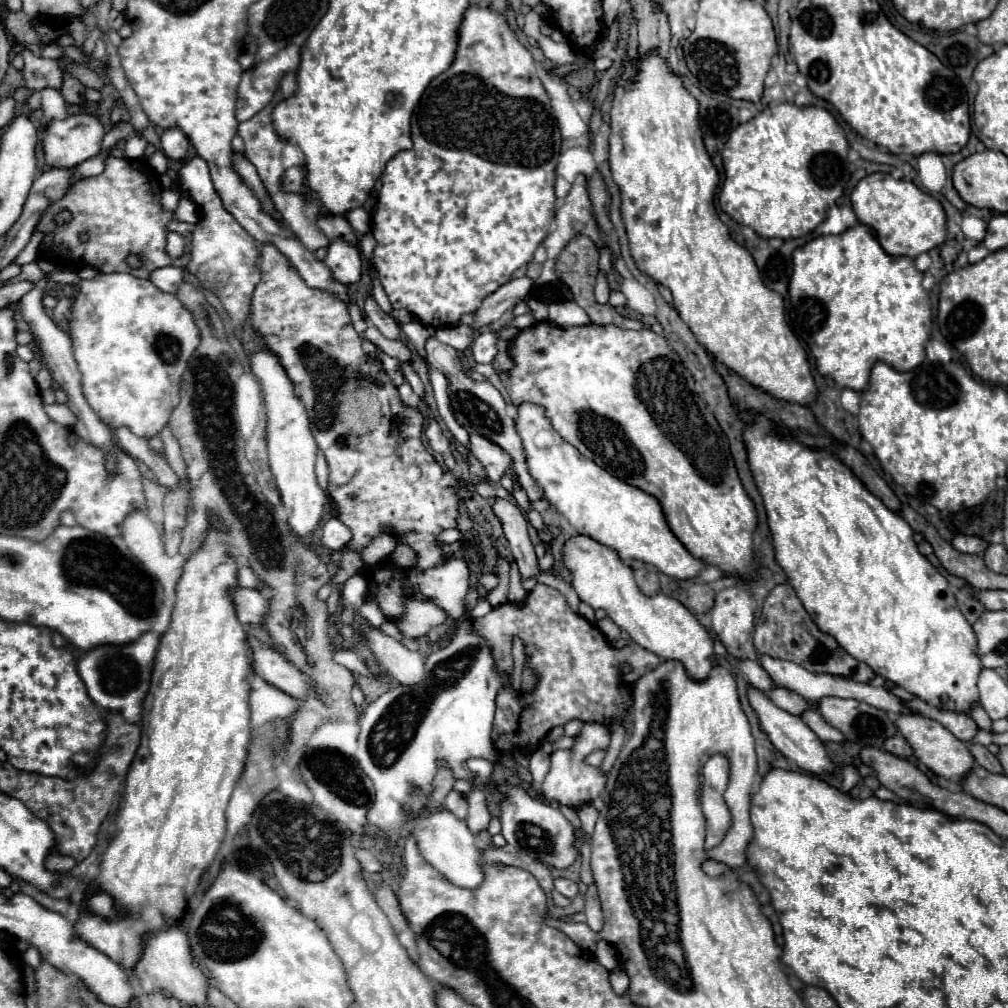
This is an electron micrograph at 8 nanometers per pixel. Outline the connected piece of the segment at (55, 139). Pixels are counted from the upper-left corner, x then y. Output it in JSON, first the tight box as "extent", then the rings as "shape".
{"extent":[44,113,104,167],"shape":[[[76,113],[76,115],[68,115],[66,119],[60,121],[50,121],[44,129],[44,153],[46,153],[46,165],[48,167],[76,167],[78,163],[98,155],[98,151],[102,149],[102,137],[104,137],[104,125],[100,123],[100,119],[96,119],[94,115],[88,113]]]}

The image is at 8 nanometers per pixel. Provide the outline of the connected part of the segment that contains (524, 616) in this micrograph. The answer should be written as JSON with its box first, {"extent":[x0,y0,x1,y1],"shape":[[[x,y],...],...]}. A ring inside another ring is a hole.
{"extent":[470,583,660,755],"shape":[[[538,583],[532,591],[528,591],[522,607],[516,603],[502,603],[492,607],[488,615],[472,619],[470,627],[476,635],[488,641],[496,671],[508,675],[502,691],[496,695],[496,717],[492,731],[494,747],[500,753],[524,751],[530,755],[550,729],[566,725],[570,719],[610,725],[624,713],[624,703],[628,697],[626,685],[636,683],[638,677],[652,671],[660,663],[654,653],[634,643],[624,649],[610,647],[594,623],[590,623],[588,629],[588,621],[570,609],[564,595],[544,583]],[[516,637],[520,637],[524,643],[526,665],[538,677],[536,687],[526,693],[516,693],[512,687],[512,641]],[[622,663],[630,663],[634,671],[622,673]]]}

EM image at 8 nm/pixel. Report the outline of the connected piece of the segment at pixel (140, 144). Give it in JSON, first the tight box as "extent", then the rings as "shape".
{"extent":[124,135,148,159],"shape":[[[132,135],[132,137],[126,139],[124,153],[126,153],[128,159],[142,159],[146,145],[148,145],[148,141],[142,135]]]}

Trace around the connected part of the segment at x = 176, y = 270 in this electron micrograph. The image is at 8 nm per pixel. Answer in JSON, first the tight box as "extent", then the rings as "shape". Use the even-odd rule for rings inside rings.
{"extent":[148,267,182,293],"shape":[[[162,267],[150,273],[148,277],[160,291],[166,293],[176,293],[176,289],[182,283],[182,269],[180,267]]]}

